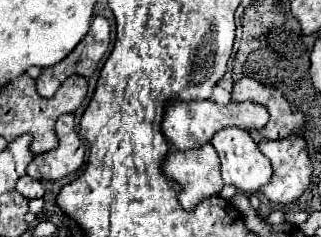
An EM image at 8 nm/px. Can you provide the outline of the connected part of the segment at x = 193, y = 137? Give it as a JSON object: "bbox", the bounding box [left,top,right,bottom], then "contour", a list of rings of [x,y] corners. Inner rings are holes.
{"bbox":[163,101,269,151],"contour":[[[171,101],[167,105],[167,113],[165,113],[165,121],[163,121],[163,133],[167,135],[167,139],[171,141],[173,147],[177,147],[179,151],[187,151],[187,149],[199,149],[199,147],[211,143],[213,135],[217,131],[221,131],[223,127],[239,127],[245,131],[263,129],[267,119],[269,119],[267,109],[259,107],[257,103],[217,105],[215,101],[191,101],[191,103]]]}

